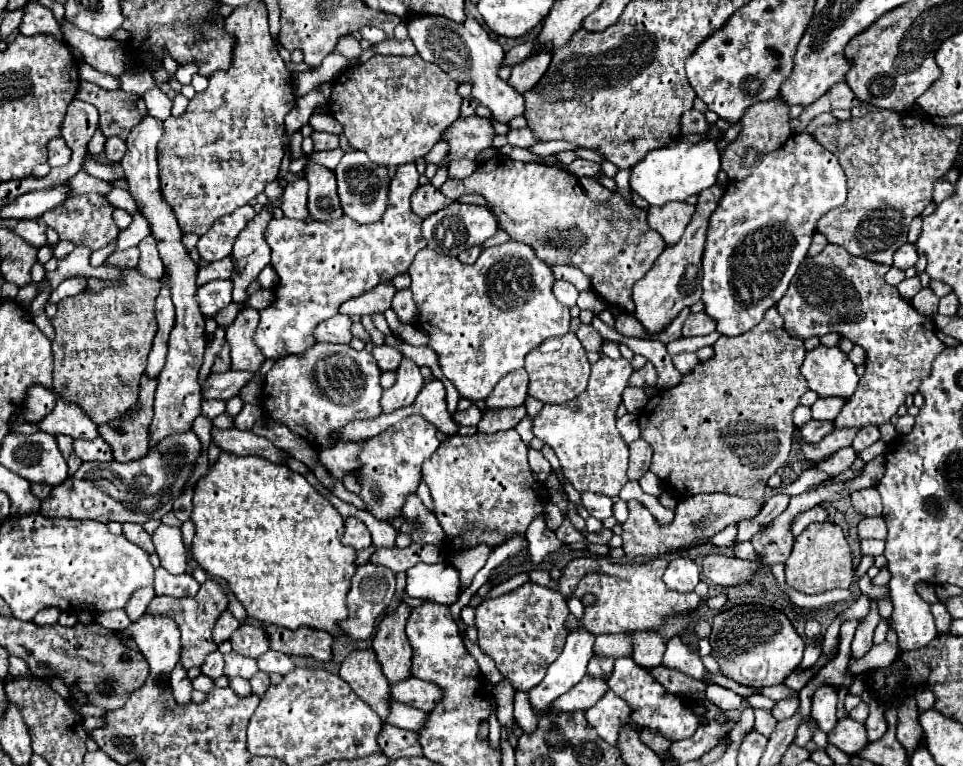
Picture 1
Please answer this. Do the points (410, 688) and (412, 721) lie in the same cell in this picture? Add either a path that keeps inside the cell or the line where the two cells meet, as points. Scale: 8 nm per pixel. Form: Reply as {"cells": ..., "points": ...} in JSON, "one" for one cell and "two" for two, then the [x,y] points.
{"cells":"two","points":[[391,697],[394,698],[394,700],[400,701],[402,704],[411,705],[411,707],[414,707],[415,709],[420,709],[421,711],[429,712]]}

